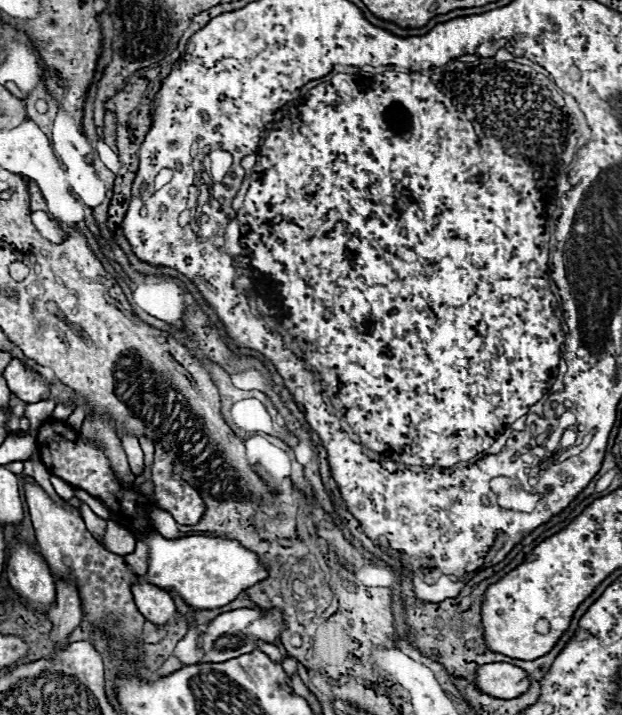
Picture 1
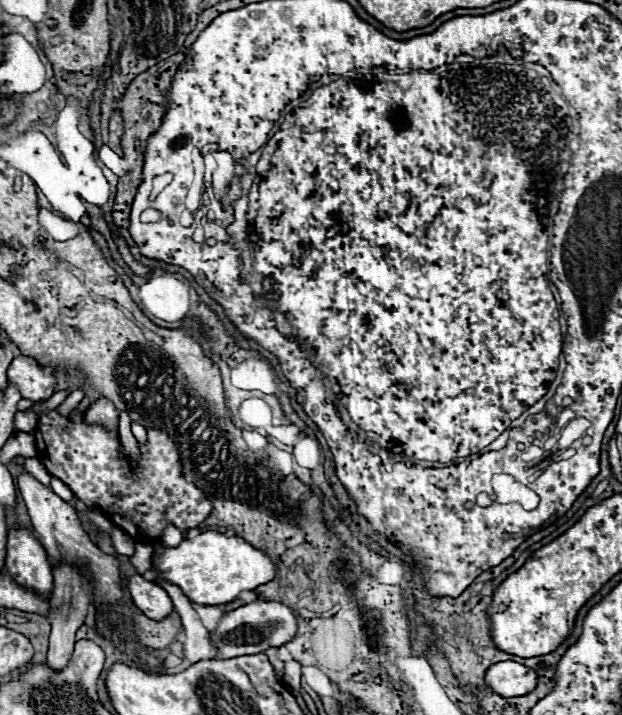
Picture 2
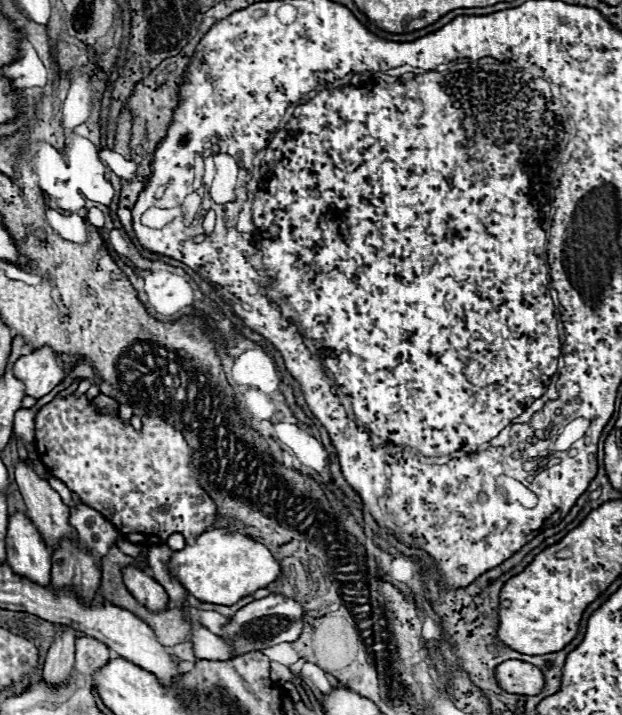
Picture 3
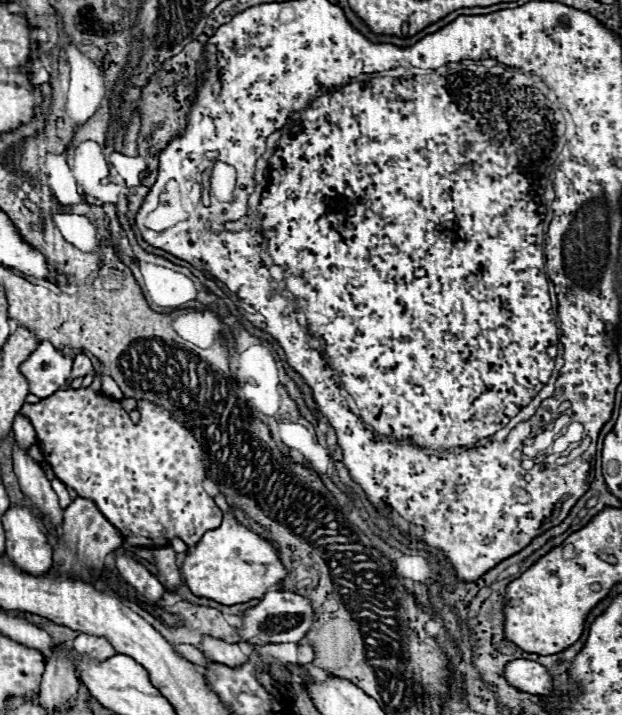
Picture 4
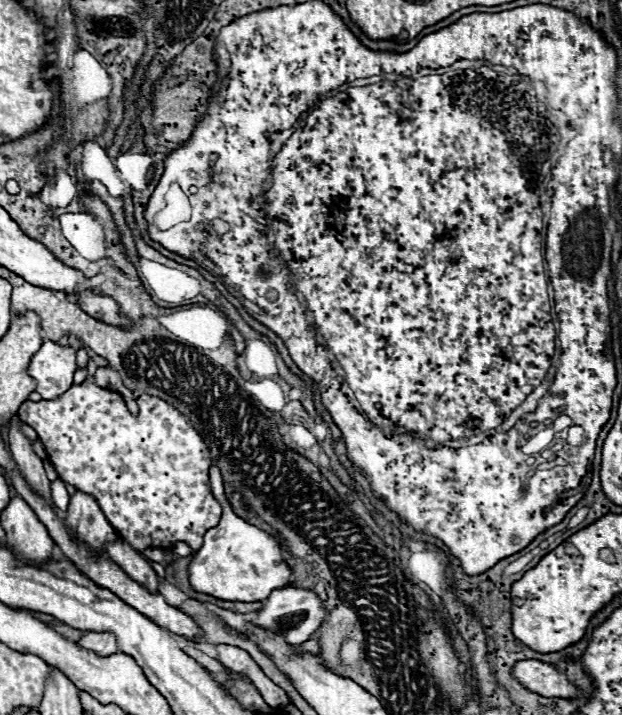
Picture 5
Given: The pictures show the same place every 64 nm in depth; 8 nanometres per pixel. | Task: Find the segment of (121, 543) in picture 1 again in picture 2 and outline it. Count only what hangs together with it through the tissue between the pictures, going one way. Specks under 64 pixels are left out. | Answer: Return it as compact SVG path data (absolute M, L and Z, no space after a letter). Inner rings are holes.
M112 526L110 540L112 540L112 546L114 546L114 550L118 554L124 554L124 556L132 556L134 554L134 540L124 530Z

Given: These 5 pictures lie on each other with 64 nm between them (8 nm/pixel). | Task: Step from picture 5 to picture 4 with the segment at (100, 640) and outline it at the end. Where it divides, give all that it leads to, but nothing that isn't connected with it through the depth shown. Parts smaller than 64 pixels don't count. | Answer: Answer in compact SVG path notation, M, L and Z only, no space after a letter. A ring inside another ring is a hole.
M80 634L74 640L74 648L76 648L78 656L98 660L98 662L102 662L102 660L106 660L106 658L116 654L112 644L108 644L108 640L98 638L98 636L88 636L88 634Z

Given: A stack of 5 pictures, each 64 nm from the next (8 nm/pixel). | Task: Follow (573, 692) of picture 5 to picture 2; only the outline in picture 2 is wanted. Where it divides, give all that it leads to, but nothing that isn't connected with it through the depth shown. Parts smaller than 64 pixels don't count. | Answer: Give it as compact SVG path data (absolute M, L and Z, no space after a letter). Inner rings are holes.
M496 662L492 664L486 674L484 682L488 688L504 698L524 696L536 688L536 672L516 662Z

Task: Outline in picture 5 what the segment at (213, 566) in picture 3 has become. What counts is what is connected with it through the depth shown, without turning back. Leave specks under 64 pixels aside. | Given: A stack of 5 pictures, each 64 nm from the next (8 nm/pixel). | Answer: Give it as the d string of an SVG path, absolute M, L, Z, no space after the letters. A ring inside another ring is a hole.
M213 465L209 470L212 492L216 500L220 502L224 514L216 528L208 530L204 534L204 544L196 554L192 554L192 560L188 564L188 578L196 592L210 594L220 600L228 602L260 602L268 598L268 592L274 588L284 588L290 584L290 568L286 564L286 558L282 554L280 544L266 534L264 530L246 524L240 516L232 512L232 506L228 504L222 488L222 478L218 472L218 466Z

